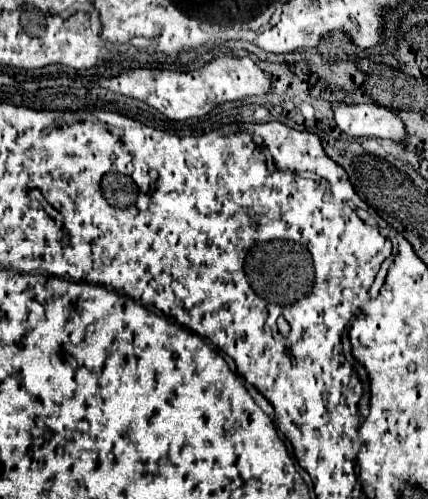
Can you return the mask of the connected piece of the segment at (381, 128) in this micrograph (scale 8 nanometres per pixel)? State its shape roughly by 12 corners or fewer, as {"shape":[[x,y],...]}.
{"shape":[[331,104],[350,136],[404,140],[400,116],[378,104]]}

